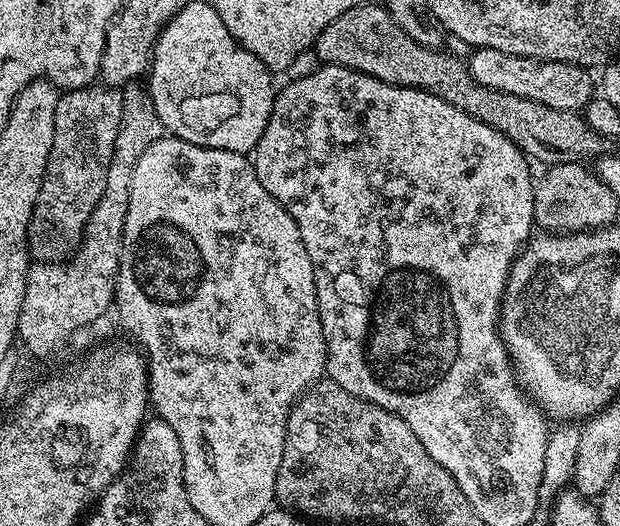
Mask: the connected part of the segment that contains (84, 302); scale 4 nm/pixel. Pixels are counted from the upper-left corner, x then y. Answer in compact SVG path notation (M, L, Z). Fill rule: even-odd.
M131 82L121 89L122 93L122 117L120 118L120 134L116 134L116 146L112 154L112 162L110 169L106 175L106 185L104 186L104 194L100 194L100 202L96 202L96 206L92 210L92 214L86 223L86 229L82 235L82 243L79 244L77 252L69 257L68 262L34 262L31 263L29 270L26 271L26 285L24 286L24 302L20 310L20 318L18 319L18 335L17 339L22 340L30 347L30 352L34 356L46 356L50 352L50 348L58 348L73 332L78 332L81 328L86 328L89 324L94 324L106 311L111 311L114 302L114 281L118 278L118 259L122 253L122 235L124 234L124 218L128 214L128 190L132 182L132 170L136 166L136 162L140 158L140 154L144 154L144 150L148 150L148 146L152 146L152 142L156 142L163 136L164 129L160 118L156 114L156 106L152 106L149 91L145 87L137 88L137 83Z

